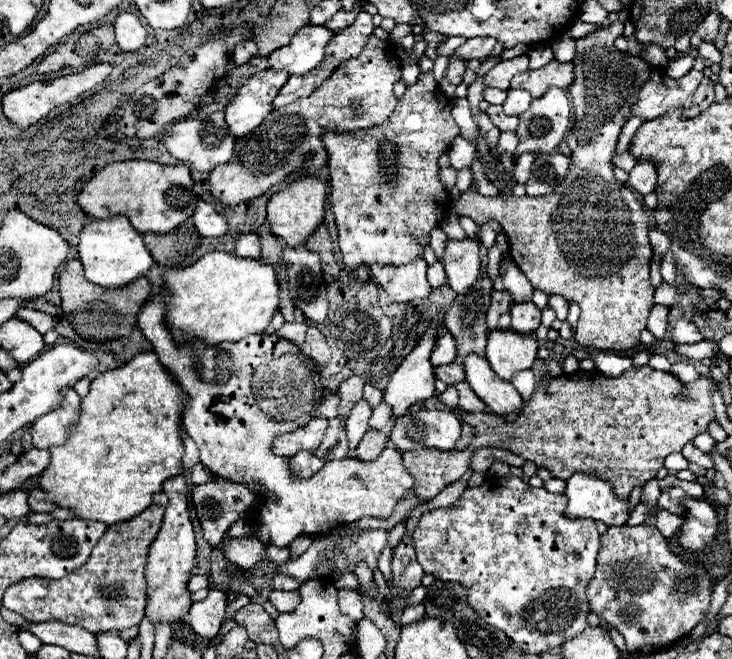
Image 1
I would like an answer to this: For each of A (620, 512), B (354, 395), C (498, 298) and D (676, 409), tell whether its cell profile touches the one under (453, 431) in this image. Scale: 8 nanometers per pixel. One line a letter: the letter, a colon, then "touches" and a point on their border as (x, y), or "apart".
A: apart
B: apart
C: apart
D: touches (428, 447)

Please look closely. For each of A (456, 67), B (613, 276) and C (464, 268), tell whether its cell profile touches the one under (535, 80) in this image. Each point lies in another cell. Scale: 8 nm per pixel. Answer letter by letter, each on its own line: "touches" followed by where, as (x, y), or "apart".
A: apart
B: touches (573, 74)
C: apart

